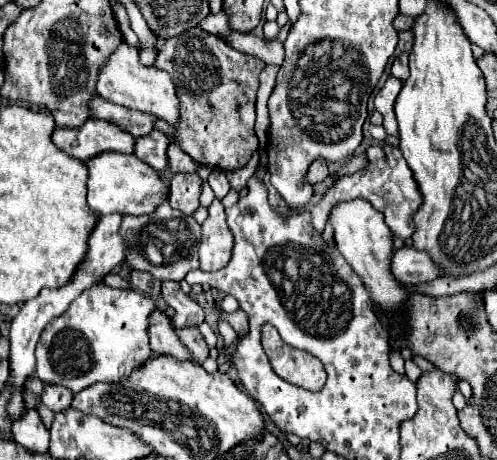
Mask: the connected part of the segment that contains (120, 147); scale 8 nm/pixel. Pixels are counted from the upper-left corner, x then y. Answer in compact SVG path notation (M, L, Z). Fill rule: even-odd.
M88 119L82 127L76 129L56 127L52 133L52 141L58 149L80 161L86 161L88 157L104 151L132 153L134 149L134 139L128 133L100 119Z

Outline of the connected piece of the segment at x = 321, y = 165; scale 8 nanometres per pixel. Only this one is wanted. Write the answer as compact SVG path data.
M316 159L316 161L310 165L308 173L306 173L306 181L308 181L310 185L314 185L314 183L318 183L318 181L326 179L326 177L328 177L326 161L324 161L324 159Z

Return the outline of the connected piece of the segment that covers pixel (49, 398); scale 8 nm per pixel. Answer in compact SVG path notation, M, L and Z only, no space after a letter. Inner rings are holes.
M46 385L42 393L42 403L56 413L60 409L68 409L72 403L72 397L74 393L70 389L64 389L60 385Z

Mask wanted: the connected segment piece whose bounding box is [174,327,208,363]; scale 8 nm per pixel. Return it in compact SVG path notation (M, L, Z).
M184 327L184 329L174 329L178 339L186 345L186 349L190 351L190 355L194 357L196 363L204 363L204 359L208 357L208 345L204 341L204 337L200 335L198 327Z

